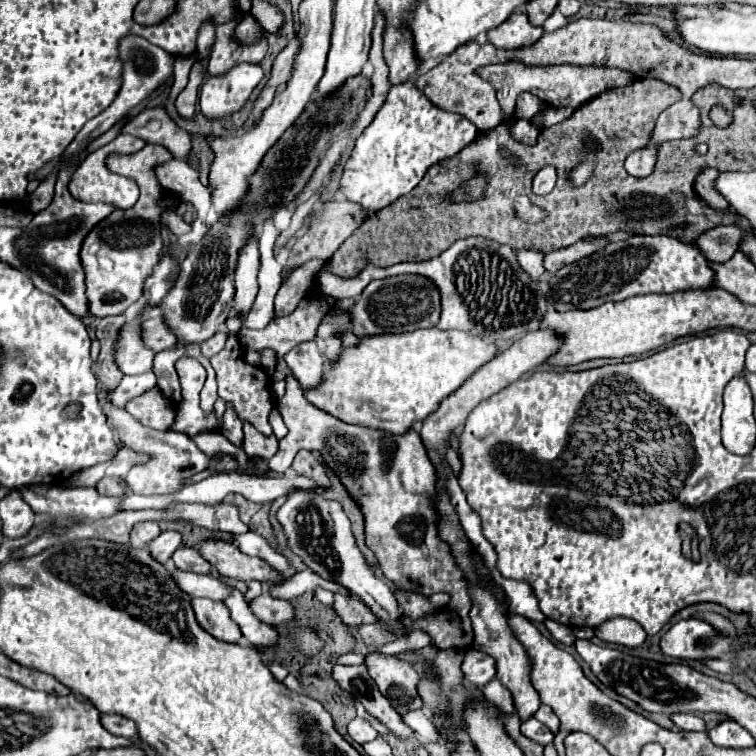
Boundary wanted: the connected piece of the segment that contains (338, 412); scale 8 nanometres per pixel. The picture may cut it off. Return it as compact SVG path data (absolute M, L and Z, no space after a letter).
M436 326L404 334L360 336L356 346L344 348L336 360L324 362L322 382L318 388L306 388L304 398L344 422L404 434L414 420L432 414L448 394L494 356L496 345L490 336L442 331Z

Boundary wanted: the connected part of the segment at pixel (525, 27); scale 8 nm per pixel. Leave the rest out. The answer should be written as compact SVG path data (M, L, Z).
M512 12L498 28L488 32L488 42L502 50L518 50L536 44L544 34L544 28L532 26L528 16L522 12Z

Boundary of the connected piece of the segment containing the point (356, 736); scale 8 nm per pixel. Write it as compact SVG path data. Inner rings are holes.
M354 718L350 724L348 724L348 734L352 740L356 740L358 744L364 744L364 742L370 742L374 740L378 734L376 730L362 718Z

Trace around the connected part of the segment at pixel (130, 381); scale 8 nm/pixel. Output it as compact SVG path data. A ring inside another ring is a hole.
M146 372L146 374L136 374L136 376L124 376L120 386L114 390L114 394L110 396L110 400L114 400L116 404L120 404L120 408L124 408L124 404L142 394L144 390L156 386L156 376L152 372Z

